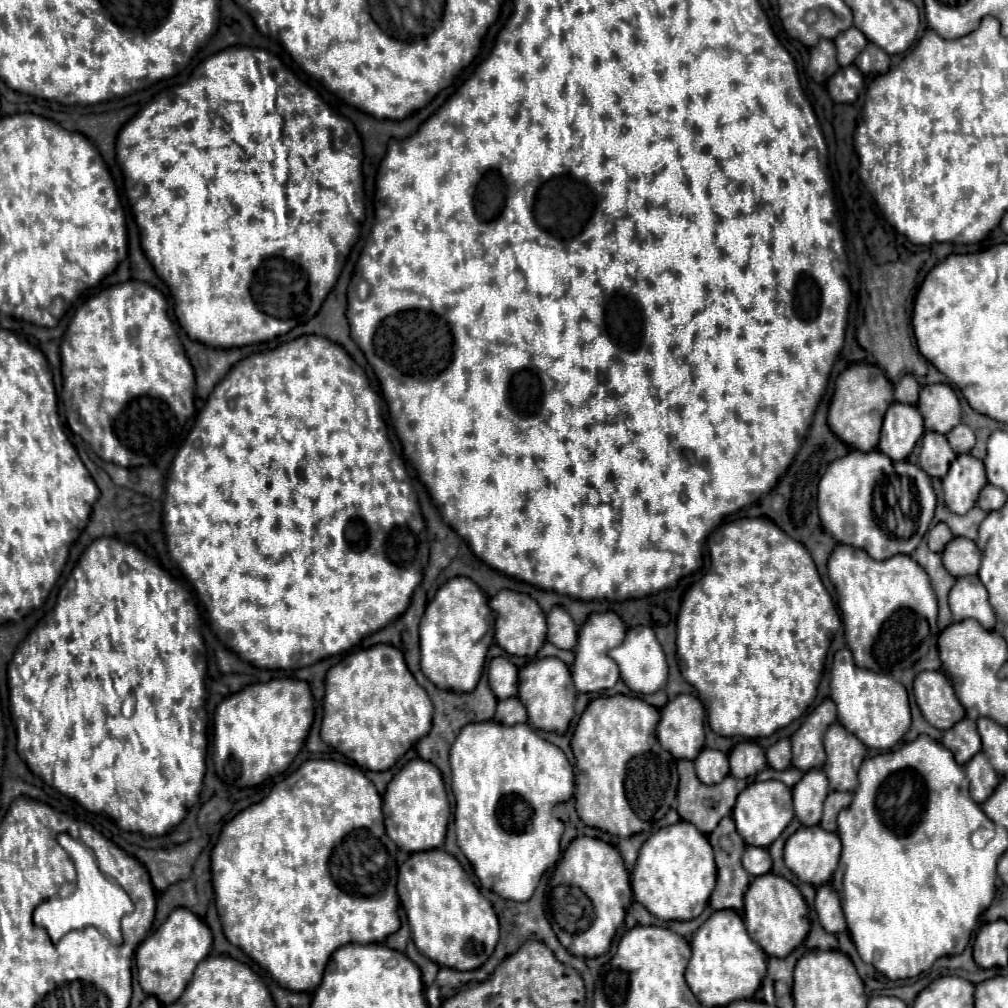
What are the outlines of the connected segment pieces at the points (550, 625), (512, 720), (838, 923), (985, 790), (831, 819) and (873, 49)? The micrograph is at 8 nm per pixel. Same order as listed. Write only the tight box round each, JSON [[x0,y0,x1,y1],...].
[[547,605,577,649],[495,697,527,725],[815,883,847,933],[965,751,999,803],[819,791,851,831],[855,43,891,75]]

